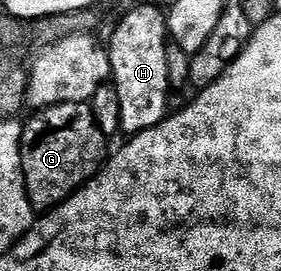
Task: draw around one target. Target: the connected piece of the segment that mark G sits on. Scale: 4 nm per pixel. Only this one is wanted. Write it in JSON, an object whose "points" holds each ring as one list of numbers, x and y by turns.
{"points":[[89,102,47,106,22,128,22,175,30,206,36,212,53,210,83,184,97,176,106,164,107,135,100,132]]}

